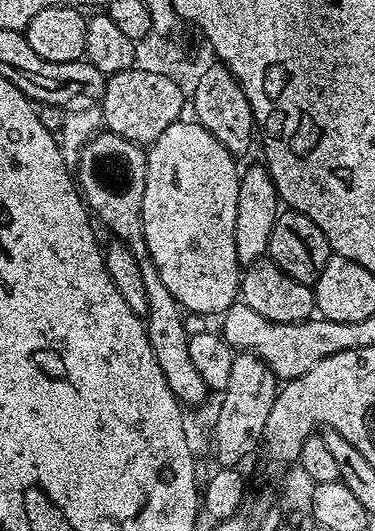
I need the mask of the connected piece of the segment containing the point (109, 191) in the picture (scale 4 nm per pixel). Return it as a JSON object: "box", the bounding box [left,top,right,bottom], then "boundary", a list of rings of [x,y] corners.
{"box":[77,132,209,408],"boundary":[[[98,132],[88,140],[79,154],[77,163],[77,186],[83,201],[90,213],[99,218],[112,230],[118,241],[128,246],[137,265],[141,268],[142,283],[148,296],[148,312],[145,325],[149,344],[153,348],[153,356],[157,356],[157,364],[161,364],[161,372],[165,372],[165,380],[180,404],[187,408],[199,408],[209,397],[205,380],[193,368],[193,360],[189,356],[188,335],[183,323],[185,311],[179,302],[165,288],[153,260],[149,256],[147,241],[143,239],[143,201],[145,200],[145,172],[147,156],[144,147],[137,142],[130,142],[110,132]]]}

